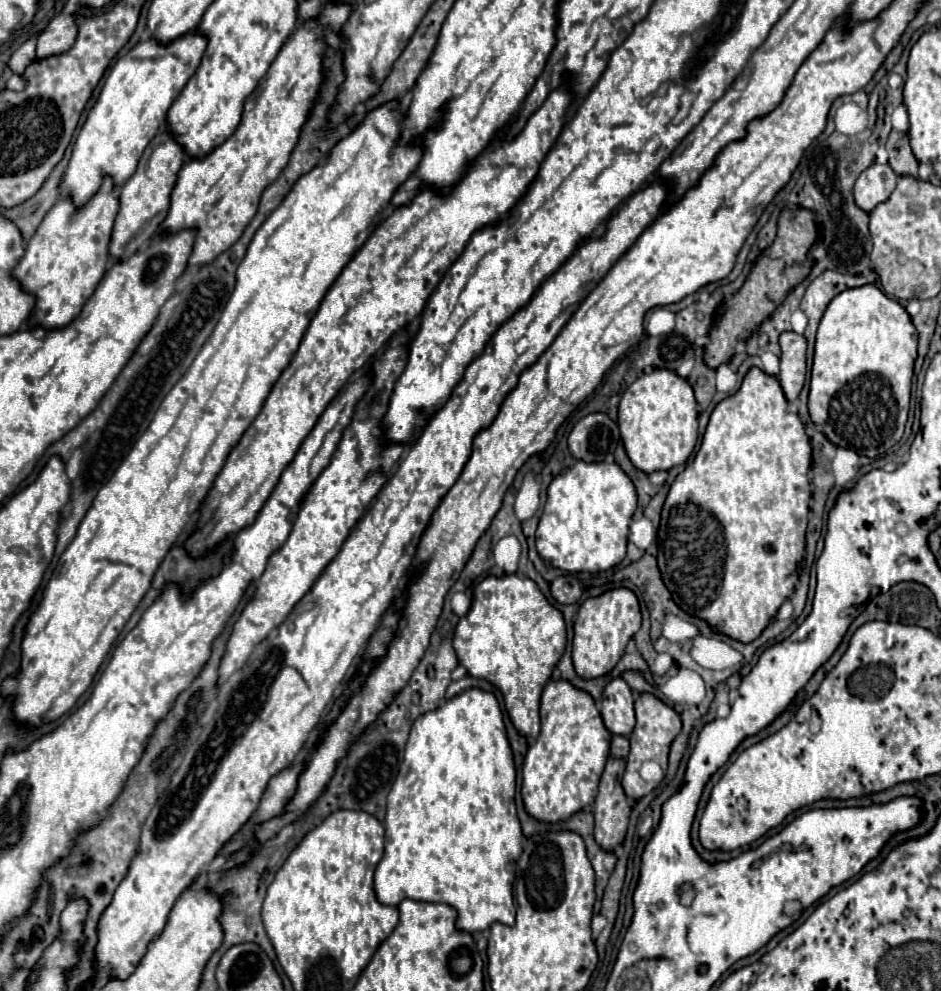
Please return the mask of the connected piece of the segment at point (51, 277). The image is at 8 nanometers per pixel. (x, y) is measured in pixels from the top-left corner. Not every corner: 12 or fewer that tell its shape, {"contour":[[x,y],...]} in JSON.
{"contour":[[117,189],[63,195],[13,269],[31,325],[79,315],[105,273]]}

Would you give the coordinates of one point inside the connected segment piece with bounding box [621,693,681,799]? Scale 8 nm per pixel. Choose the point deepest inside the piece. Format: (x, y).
(658, 724)

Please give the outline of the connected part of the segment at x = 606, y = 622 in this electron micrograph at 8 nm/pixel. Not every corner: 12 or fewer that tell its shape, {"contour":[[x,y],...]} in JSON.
{"contour":[[621,587],[583,601],[575,619],[577,675],[595,679],[641,627]]}

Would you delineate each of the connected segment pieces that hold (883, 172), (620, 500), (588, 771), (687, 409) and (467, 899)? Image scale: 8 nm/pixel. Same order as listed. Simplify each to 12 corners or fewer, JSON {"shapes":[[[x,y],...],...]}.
{"shapes":[[[869,165],[855,181],[855,203],[873,211],[887,201],[899,175]],[[617,463],[549,489],[537,551],[563,571],[623,561],[637,509]],[[565,679],[541,697],[523,765],[527,813],[555,823],[589,807],[611,733]],[[653,369],[627,387],[619,431],[631,463],[689,459],[697,401],[687,379]],[[493,693],[415,719],[375,893],[513,925],[523,831]]]}

